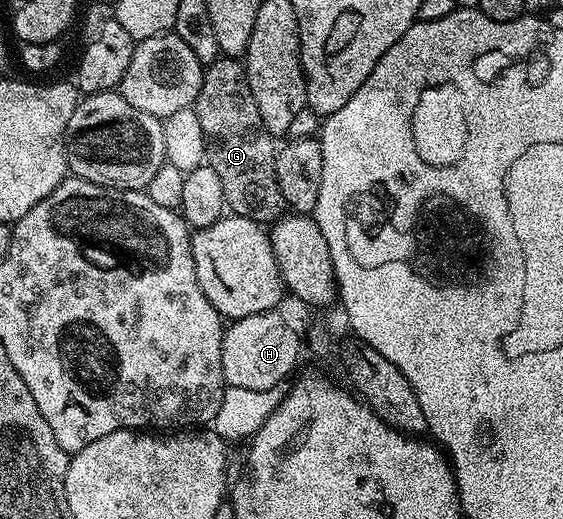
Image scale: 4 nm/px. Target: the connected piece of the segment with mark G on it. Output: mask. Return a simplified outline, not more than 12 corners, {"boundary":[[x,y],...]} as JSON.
{"boundary":[[235,58],[193,107],[226,207],[264,226],[289,207],[277,140]]}

